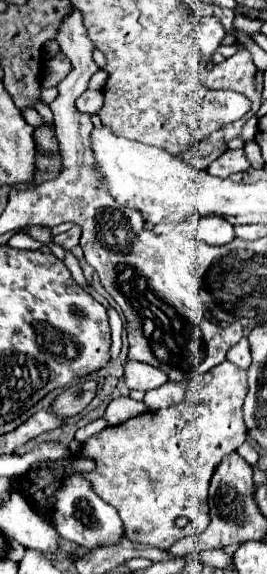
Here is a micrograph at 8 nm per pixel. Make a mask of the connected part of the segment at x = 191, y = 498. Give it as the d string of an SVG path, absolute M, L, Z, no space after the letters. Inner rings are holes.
M222 362L196 380L196 388L186 394L184 402L144 412L88 438L82 444L78 458L92 460L96 464L92 472L56 472L50 468L28 470L18 476L18 490L34 510L50 514L56 502L56 490L60 490L64 478L80 474L82 478L88 478L94 492L106 504L118 510L128 540L168 550L174 542L200 534L210 524L208 486L212 470L246 440L242 418L246 392L246 372L232 362ZM178 516L186 516L188 526L176 528L174 520Z

